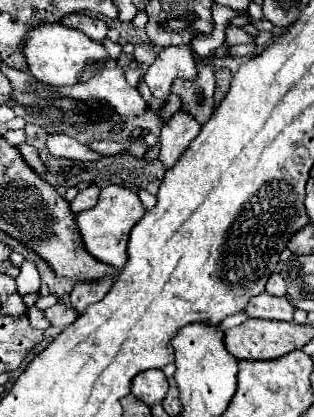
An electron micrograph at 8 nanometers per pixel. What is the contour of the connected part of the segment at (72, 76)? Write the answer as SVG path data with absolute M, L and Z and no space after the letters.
M55 22L55 24L43 24L27 34L25 58L29 62L29 72L43 84L75 86L77 82L81 82L81 74L83 74L85 66L107 60L111 56L105 52L101 42L95 42L95 40L87 38L83 32L77 32L73 28L67 28L59 22Z

